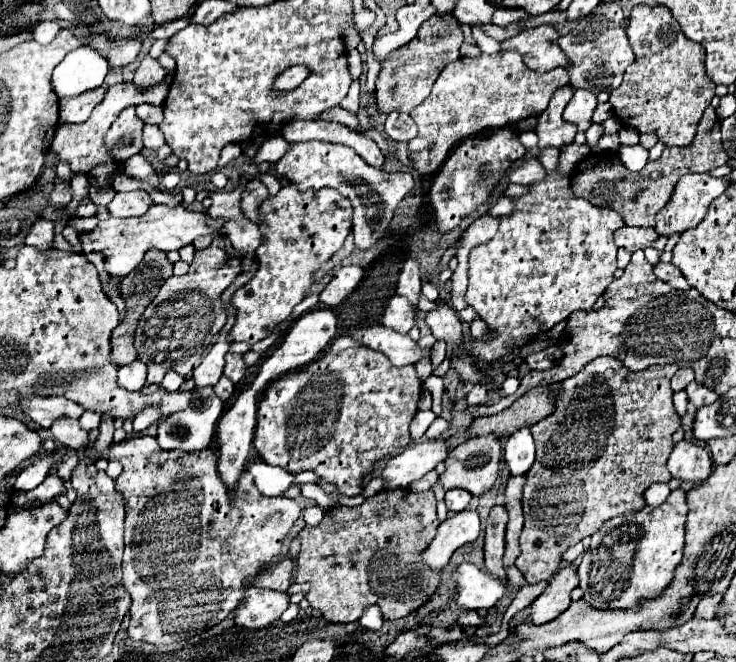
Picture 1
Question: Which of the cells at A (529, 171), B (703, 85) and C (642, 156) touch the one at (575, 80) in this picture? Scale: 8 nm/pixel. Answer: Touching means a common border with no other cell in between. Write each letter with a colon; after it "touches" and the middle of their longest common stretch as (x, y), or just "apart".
A: apart
B: touches (623, 74)
C: apart

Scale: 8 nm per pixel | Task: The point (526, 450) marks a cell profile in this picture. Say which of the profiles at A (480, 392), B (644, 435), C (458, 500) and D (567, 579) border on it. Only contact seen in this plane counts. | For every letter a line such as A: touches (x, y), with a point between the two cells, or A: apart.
A: apart
B: touches (535, 449)
C: apart
D: apart

